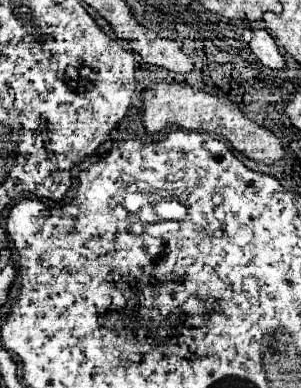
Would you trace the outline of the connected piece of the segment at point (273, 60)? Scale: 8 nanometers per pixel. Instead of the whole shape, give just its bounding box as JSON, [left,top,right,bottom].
[250,29,284,69]

